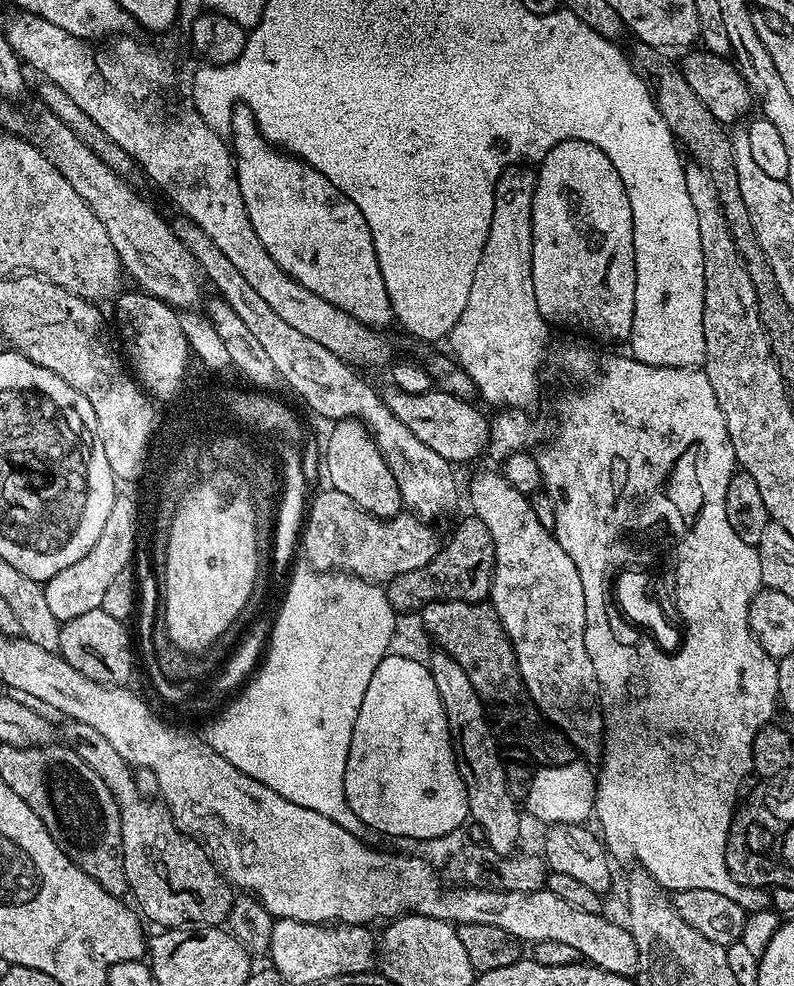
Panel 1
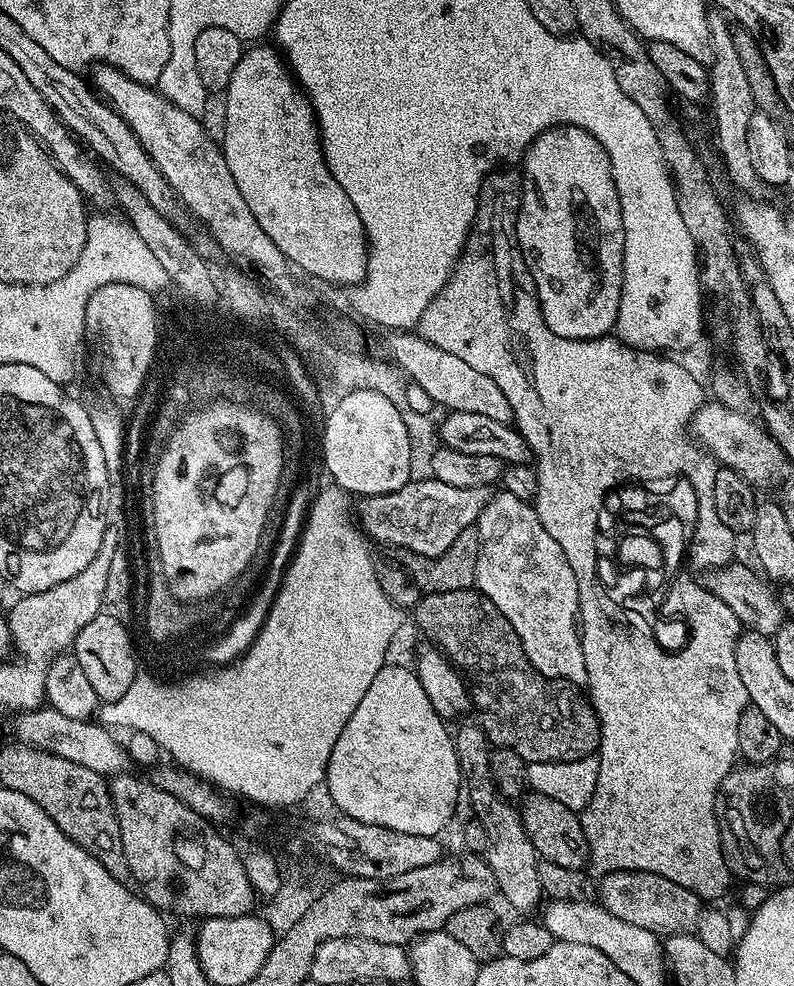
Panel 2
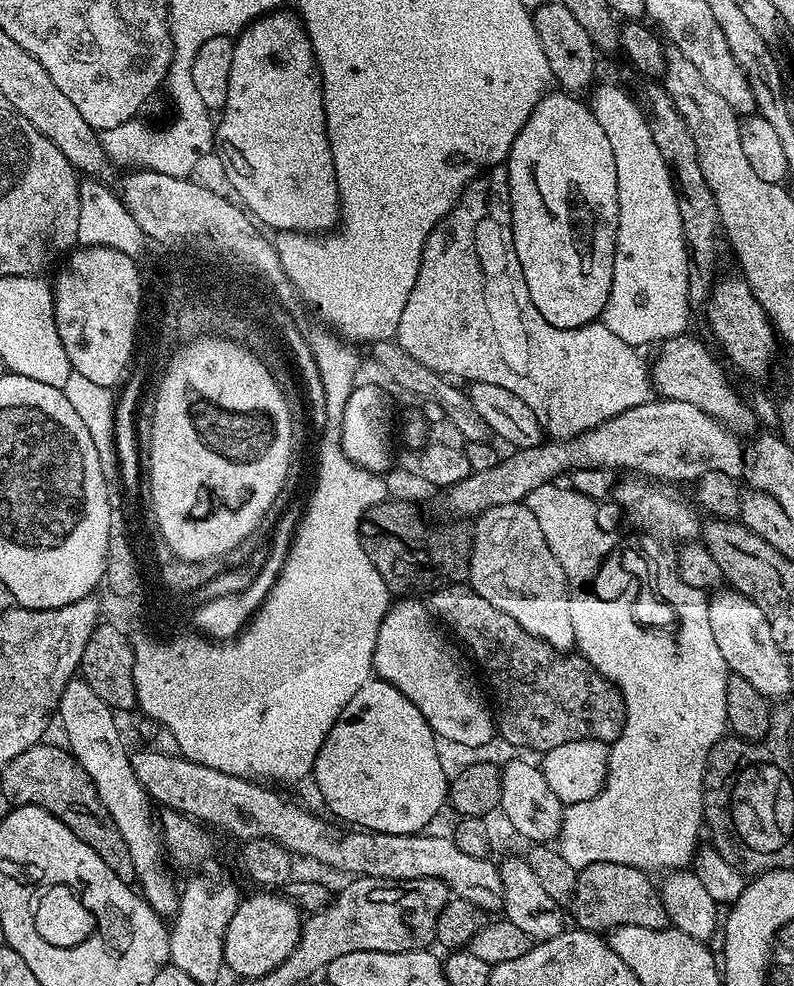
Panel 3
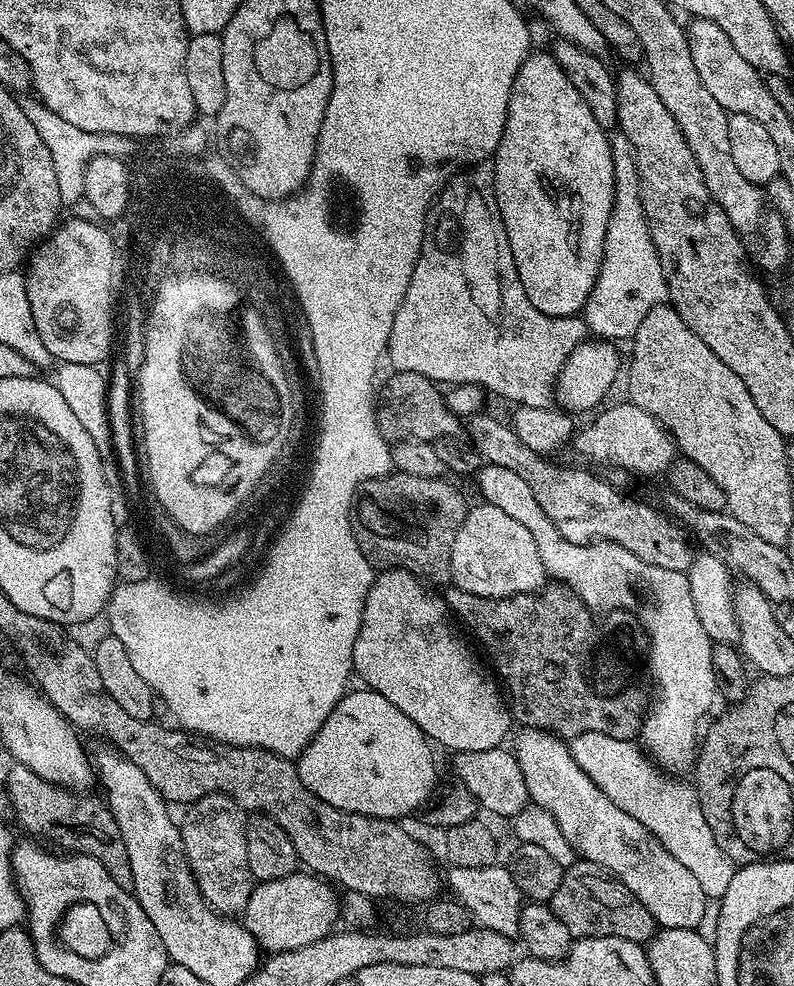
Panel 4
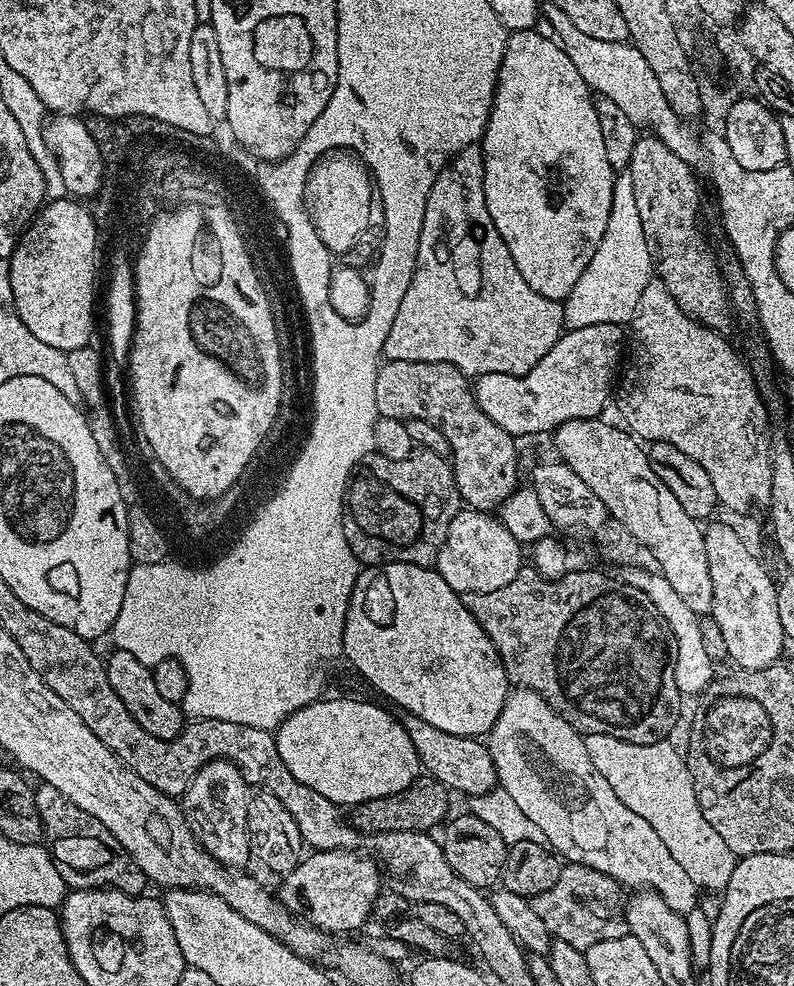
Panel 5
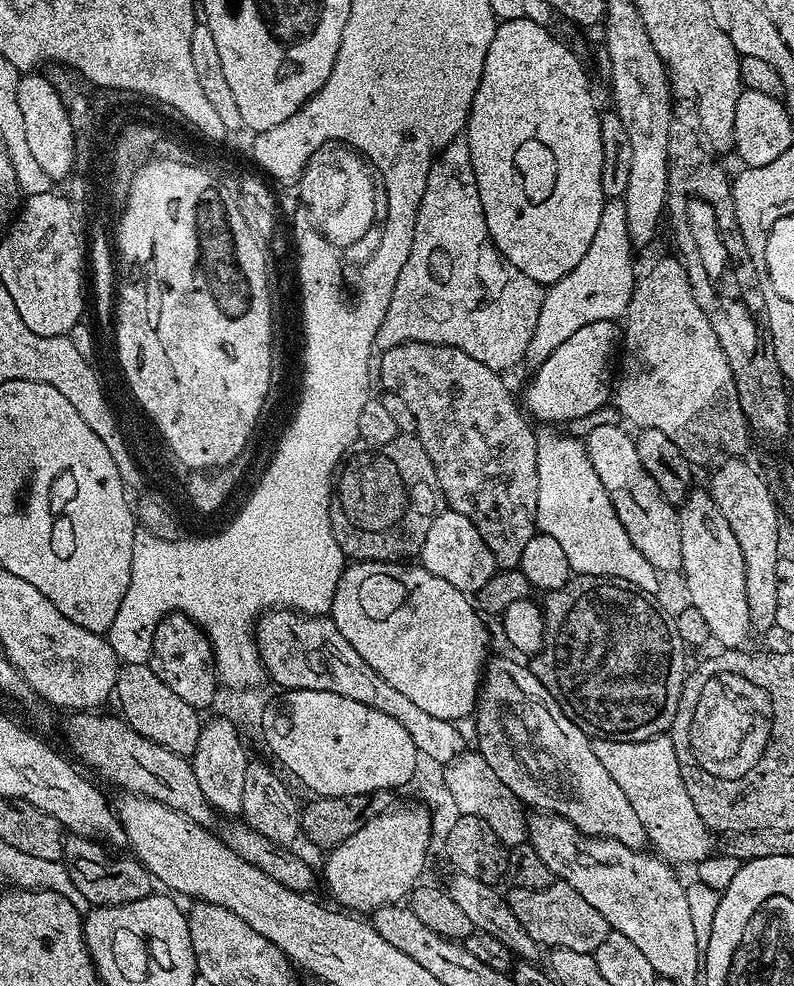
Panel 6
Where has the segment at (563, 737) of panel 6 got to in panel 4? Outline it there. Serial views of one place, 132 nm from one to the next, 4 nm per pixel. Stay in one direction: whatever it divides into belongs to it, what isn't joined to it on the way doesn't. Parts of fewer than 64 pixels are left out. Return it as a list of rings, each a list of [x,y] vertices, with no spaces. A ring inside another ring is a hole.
[[[521,727],[519,731],[515,733],[514,751],[518,766],[522,766],[522,776],[526,778],[528,797],[535,807],[546,810],[554,822],[558,822],[558,830],[562,830],[577,857],[596,864],[608,875],[620,880],[622,886],[626,886],[626,890],[630,890],[630,894],[634,894],[634,898],[638,898],[638,902],[650,910],[660,928],[697,929],[709,899],[702,894],[702,886],[695,880],[694,874],[690,874],[690,870],[686,870],[686,866],[682,866],[682,862],[678,862],[678,858],[674,858],[674,854],[670,854],[670,850],[666,850],[666,846],[662,846],[662,842],[658,842],[658,838],[654,838],[654,834],[650,834],[650,830],[638,822],[638,818],[630,818],[630,814],[618,810],[618,806],[614,806],[614,802],[610,802],[610,798],[606,798],[606,794],[602,794],[594,782],[590,782],[586,772],[578,766],[578,762],[574,762],[568,744],[559,736],[543,732],[541,728]]]

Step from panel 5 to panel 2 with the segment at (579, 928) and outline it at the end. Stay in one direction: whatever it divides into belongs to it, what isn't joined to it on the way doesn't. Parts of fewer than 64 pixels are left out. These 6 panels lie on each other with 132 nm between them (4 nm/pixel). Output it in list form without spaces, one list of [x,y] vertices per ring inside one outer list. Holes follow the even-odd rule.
[[[606,872],[598,880],[598,903],[614,918],[642,926],[661,938],[677,936],[680,932],[689,934],[697,931],[702,911],[702,901],[698,894],[662,878],[662,874],[649,872]]]

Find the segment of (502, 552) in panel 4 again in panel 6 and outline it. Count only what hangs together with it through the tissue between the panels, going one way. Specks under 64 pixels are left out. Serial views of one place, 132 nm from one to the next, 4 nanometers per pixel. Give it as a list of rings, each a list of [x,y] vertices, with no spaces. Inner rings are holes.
[[[440,510],[433,515],[418,560],[422,567],[430,570],[430,574],[438,574],[438,578],[450,582],[450,586],[469,594],[475,594],[482,586],[486,586],[486,582],[490,582],[490,578],[498,571],[494,554],[490,546],[486,546],[482,534],[478,534],[474,522],[451,510]]]

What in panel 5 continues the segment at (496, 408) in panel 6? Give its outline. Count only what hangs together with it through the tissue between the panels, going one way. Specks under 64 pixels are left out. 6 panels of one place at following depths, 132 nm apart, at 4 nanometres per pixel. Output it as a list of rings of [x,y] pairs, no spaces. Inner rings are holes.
[[[390,360],[380,365],[380,373],[376,375],[376,389],[374,390],[374,402],[376,403],[376,410],[380,416],[386,418],[394,418],[401,421],[421,419],[425,422],[430,422],[431,426],[437,427],[438,430],[446,436],[446,440],[449,442],[450,463],[452,465],[452,473],[456,479],[456,485],[460,491],[460,499],[467,507],[476,508],[479,512],[491,512],[495,513],[508,498],[510,498],[512,492],[515,492],[520,480],[520,460],[516,457],[516,444],[517,441],[510,433],[502,429],[501,426],[496,425],[482,412],[479,408],[478,402],[475,400],[475,394],[473,392],[473,385],[470,383],[469,377],[464,375],[462,370],[458,370],[454,366],[450,366],[446,362],[402,362],[401,360]]]

